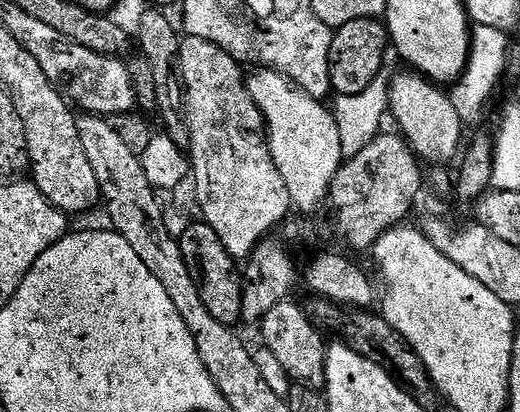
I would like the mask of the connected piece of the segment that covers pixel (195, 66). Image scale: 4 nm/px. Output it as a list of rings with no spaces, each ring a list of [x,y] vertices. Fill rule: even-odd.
[[[186,35],[179,43],[181,67],[184,70],[184,93],[187,92],[185,128],[207,128],[207,124],[223,124],[223,120],[235,120],[235,124],[251,124],[255,136],[261,134],[261,121],[249,94],[244,90],[240,63],[219,45],[203,38]],[[231,108],[231,112],[223,112]]]

